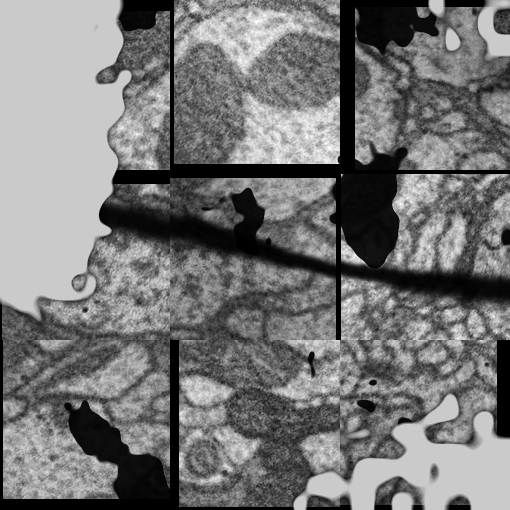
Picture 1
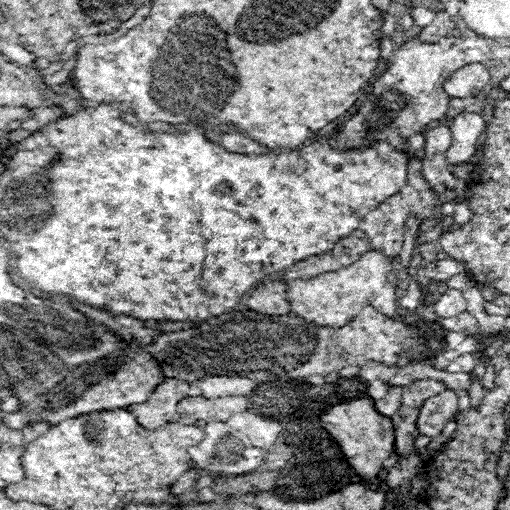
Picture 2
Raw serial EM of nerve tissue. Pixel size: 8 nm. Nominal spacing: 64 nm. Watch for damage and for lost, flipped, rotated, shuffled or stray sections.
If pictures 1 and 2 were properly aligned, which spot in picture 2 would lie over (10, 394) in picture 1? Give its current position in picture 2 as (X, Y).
(36, 407)

